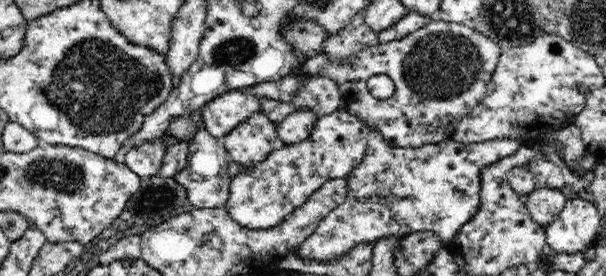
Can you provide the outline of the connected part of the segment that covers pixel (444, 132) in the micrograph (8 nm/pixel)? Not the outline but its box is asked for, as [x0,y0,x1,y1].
[302,18,501,146]

